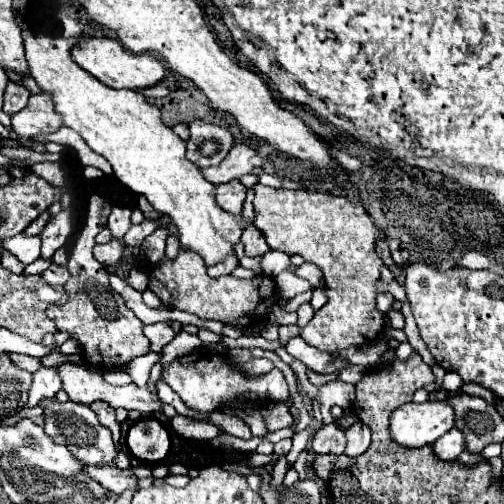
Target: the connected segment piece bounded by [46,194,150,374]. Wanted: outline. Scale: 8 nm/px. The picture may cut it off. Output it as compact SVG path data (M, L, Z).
M92 194L88 202L88 214L82 232L76 238L76 244L72 248L72 254L68 258L68 270L70 278L64 284L66 290L66 304L52 304L46 310L46 316L56 324L58 332L66 332L72 336L72 340L78 342L86 366L94 368L96 372L112 372L128 366L134 358L150 352L150 340L144 336L142 328L144 324L136 318L136 314L126 306L124 298L110 290L108 284L108 272L104 266L92 256L94 238L104 228L104 220L110 214L110 204L98 196Z

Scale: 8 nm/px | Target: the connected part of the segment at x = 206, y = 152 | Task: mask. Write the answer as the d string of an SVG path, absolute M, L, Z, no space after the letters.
M192 120L188 124L188 130L190 138L186 156L200 168L220 164L220 160L224 160L224 156L232 148L232 134L220 126L206 124L202 120Z

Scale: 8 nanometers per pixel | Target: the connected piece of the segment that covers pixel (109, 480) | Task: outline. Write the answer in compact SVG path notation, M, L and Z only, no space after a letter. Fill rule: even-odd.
M84 464L82 472L114 494L122 494L126 488L132 488L136 484L132 470L122 470L118 466L88 466L88 464Z

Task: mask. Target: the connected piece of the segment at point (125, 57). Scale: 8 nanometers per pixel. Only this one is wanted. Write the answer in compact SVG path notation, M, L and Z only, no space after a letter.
M82 36L76 46L70 52L72 60L80 64L86 72L90 72L94 78L104 82L110 88L146 88L156 82L160 82L166 74L164 64L158 58L152 58L150 54L132 54L128 52L118 40L112 38L88 38Z

